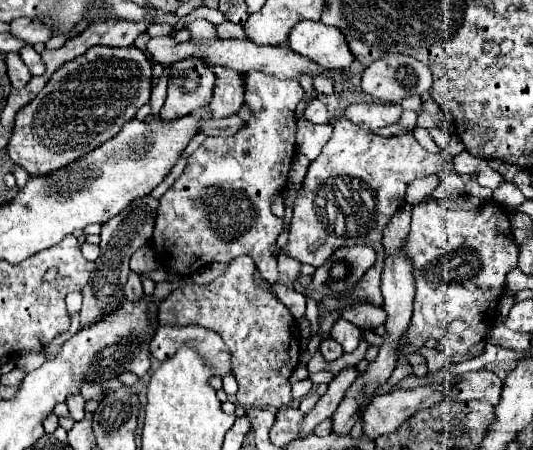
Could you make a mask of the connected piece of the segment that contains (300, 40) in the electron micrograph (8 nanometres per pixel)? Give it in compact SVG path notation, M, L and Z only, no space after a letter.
M299 21L291 33L289 33L289 47L299 53L299 55L305 55L309 59L313 59L317 65L321 65L323 69L345 69L351 65L351 61L355 59L347 41L345 41L345 35L341 33L341 29L337 27L331 27L331 25L323 25L321 21Z

